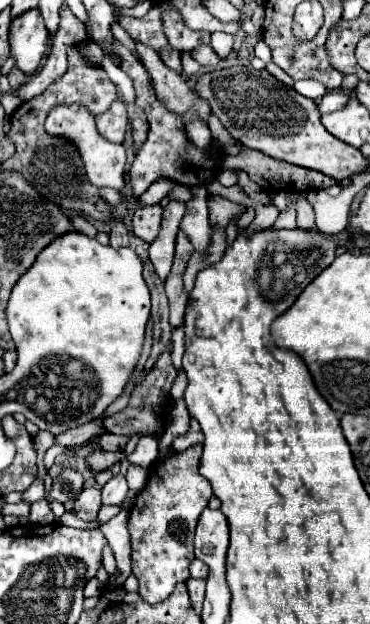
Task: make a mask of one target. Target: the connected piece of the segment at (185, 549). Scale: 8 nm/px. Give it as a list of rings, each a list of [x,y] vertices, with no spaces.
[[[192,445],[186,451],[170,453],[164,461],[154,461],[146,487],[130,507],[128,531],[132,539],[132,573],[138,579],[140,597],[150,605],[168,599],[176,583],[190,577],[188,567],[194,559],[194,529],[200,513],[214,495],[210,481],[198,471],[200,457],[202,445]]]

